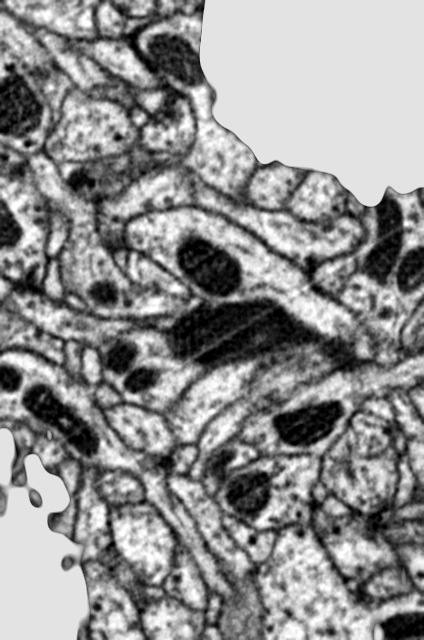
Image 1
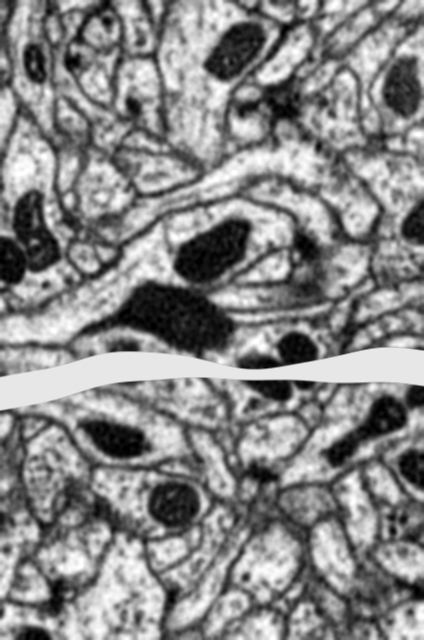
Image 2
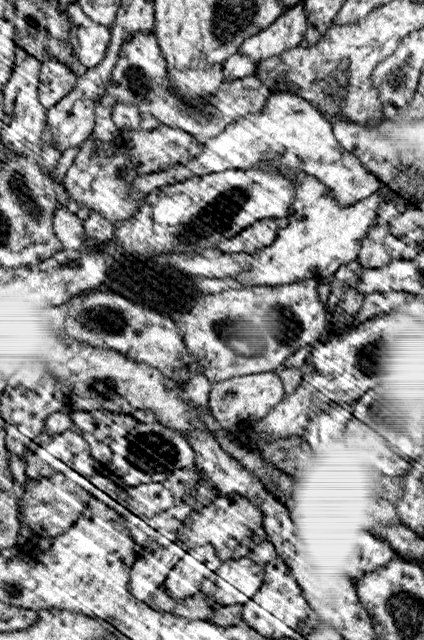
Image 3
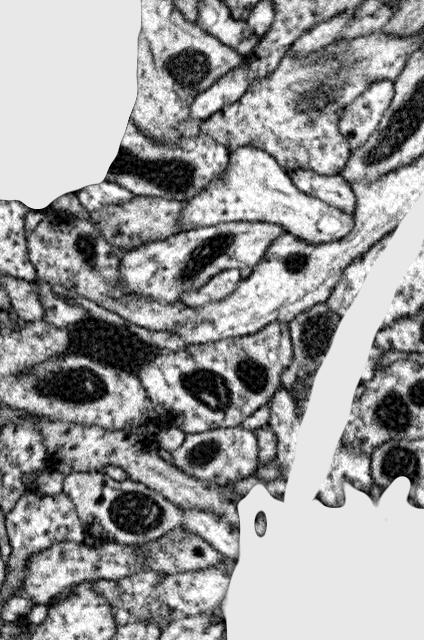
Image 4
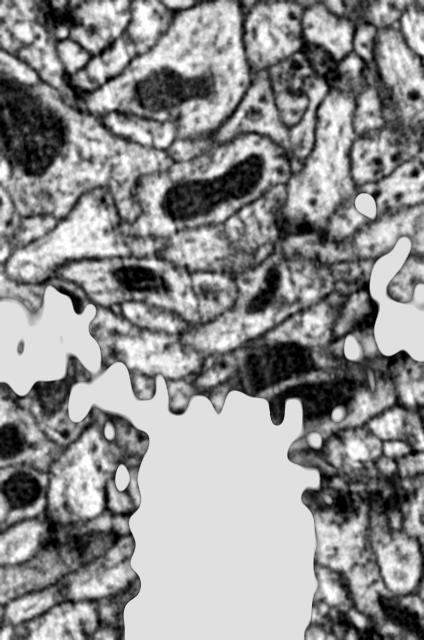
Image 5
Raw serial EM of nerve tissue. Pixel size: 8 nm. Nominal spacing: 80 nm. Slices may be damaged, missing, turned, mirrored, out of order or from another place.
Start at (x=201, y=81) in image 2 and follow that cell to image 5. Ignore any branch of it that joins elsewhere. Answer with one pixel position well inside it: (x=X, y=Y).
(x=197, y=73)

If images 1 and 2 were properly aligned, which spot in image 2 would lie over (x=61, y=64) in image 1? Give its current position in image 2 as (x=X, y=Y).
(x=360, y=44)

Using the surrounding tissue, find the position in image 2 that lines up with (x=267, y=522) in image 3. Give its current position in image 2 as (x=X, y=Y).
(x=289, y=570)

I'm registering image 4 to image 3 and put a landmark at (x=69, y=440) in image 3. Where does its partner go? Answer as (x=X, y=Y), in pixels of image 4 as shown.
(x=58, y=508)

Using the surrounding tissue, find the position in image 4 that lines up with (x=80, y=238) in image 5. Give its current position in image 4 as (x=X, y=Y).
(x=268, y=199)

